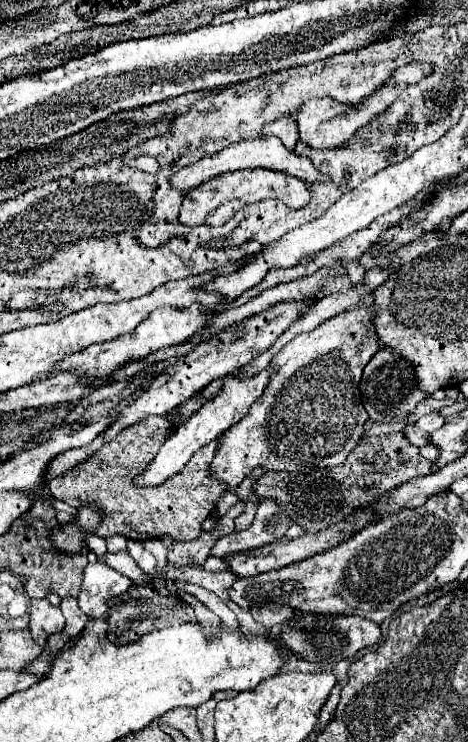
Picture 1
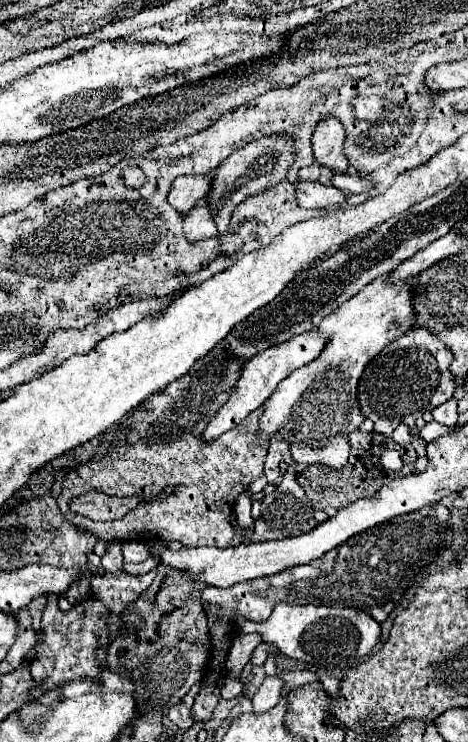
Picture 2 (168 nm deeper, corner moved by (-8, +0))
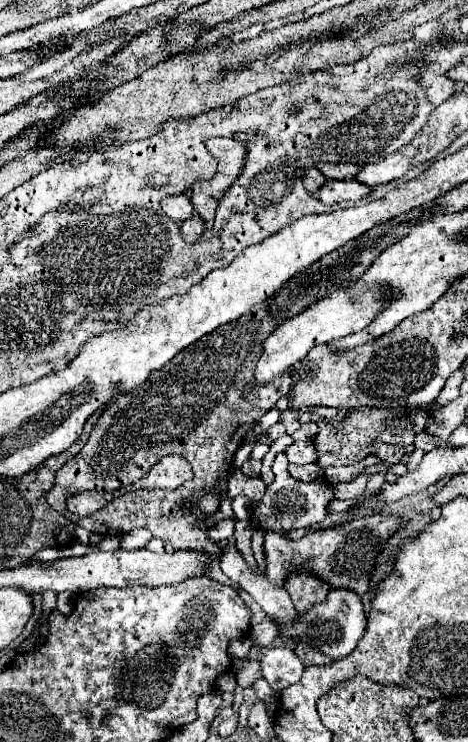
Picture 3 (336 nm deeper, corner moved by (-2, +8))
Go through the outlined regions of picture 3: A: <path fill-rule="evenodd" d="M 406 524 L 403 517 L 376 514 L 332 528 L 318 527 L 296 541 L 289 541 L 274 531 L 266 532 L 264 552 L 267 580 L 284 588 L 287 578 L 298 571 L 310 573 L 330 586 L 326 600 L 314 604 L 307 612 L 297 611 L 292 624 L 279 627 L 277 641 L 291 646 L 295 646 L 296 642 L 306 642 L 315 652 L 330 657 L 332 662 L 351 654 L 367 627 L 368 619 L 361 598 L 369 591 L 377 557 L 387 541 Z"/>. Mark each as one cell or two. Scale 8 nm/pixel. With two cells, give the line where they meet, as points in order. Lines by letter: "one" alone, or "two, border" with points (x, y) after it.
A: two, border (330, 589), (334, 587), (350, 589), (360, 598)

